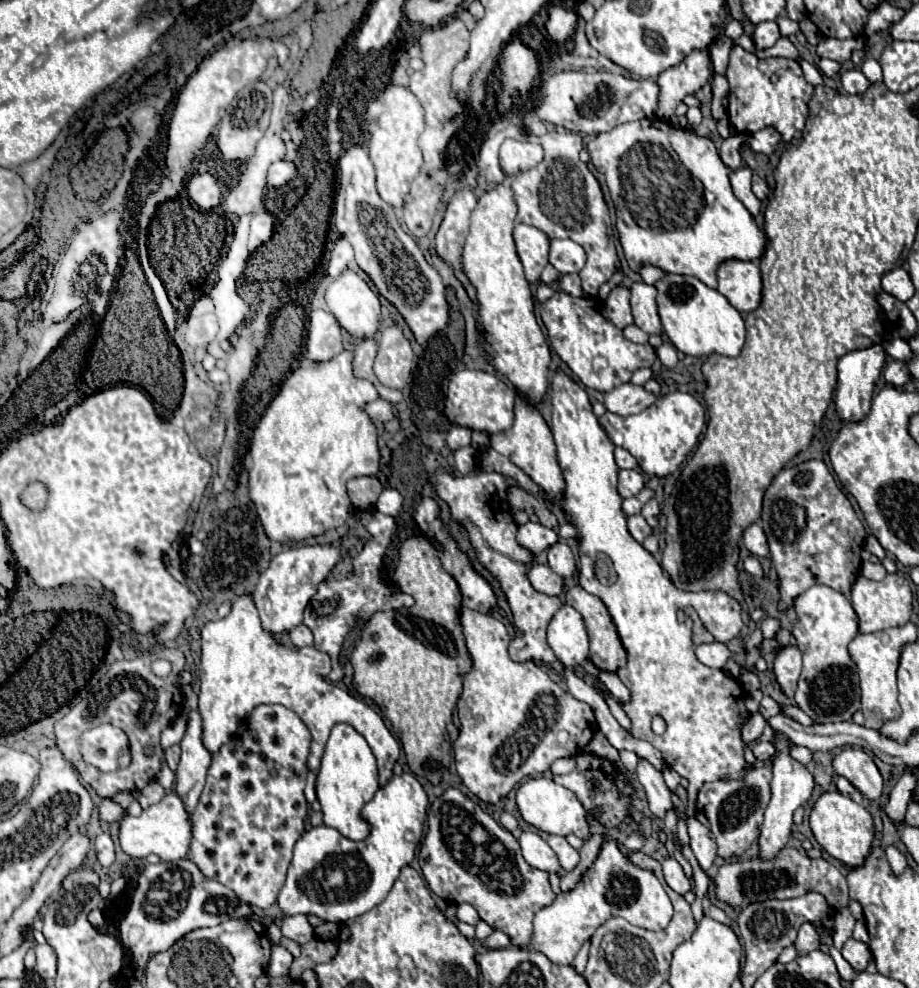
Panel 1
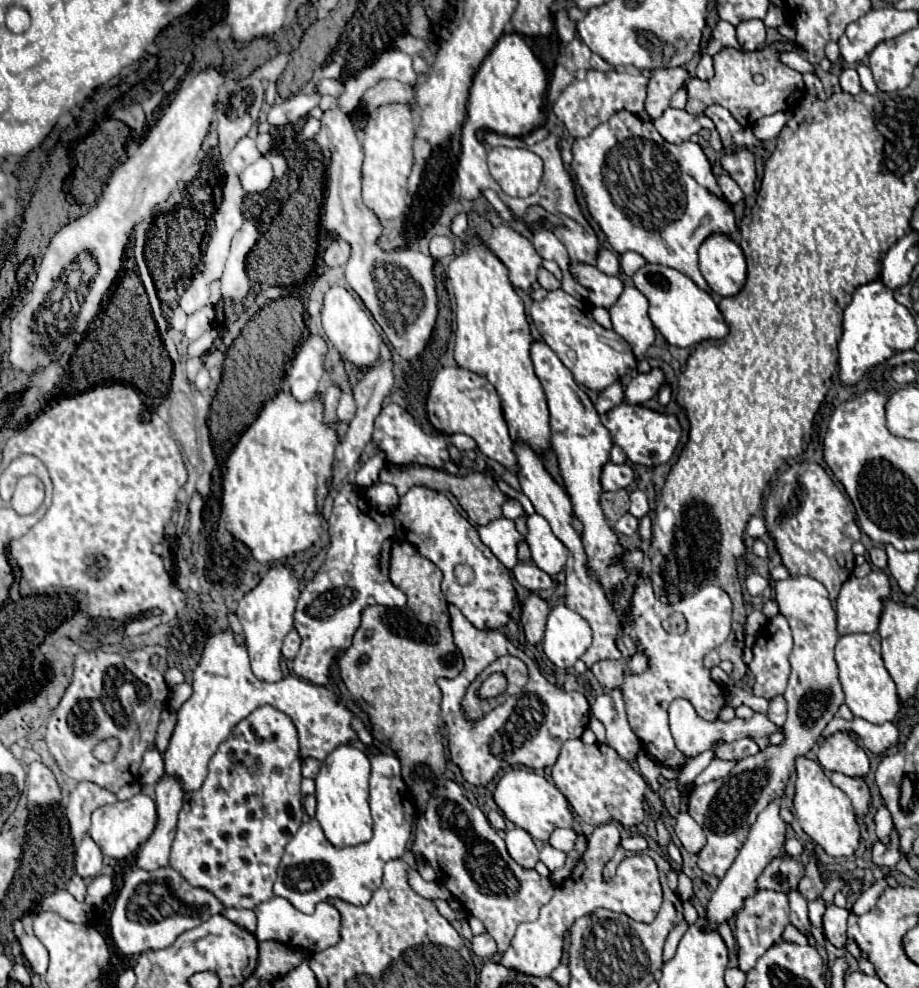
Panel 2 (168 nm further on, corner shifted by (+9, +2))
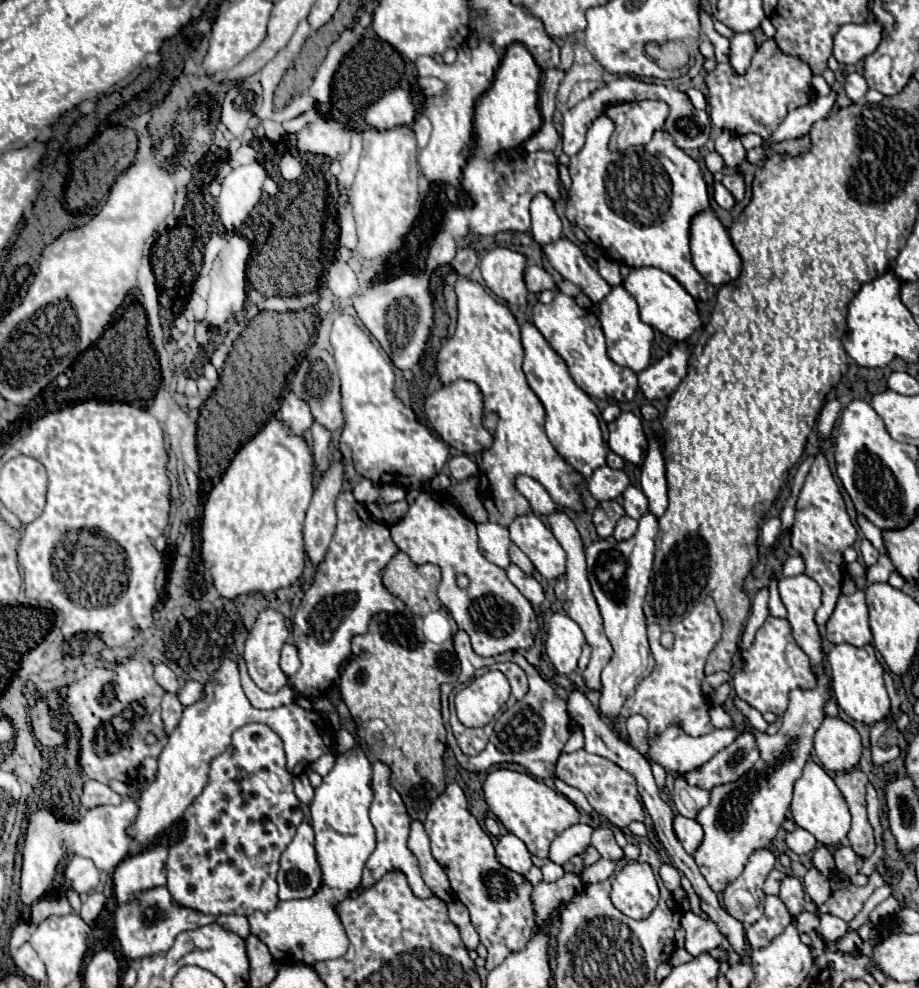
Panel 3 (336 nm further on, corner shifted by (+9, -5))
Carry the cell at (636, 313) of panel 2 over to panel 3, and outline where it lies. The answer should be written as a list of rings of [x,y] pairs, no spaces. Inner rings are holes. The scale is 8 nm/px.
[[[616,286],[596,306],[600,310],[600,314],[598,314],[600,326],[606,334],[608,358],[614,360],[618,366],[626,366],[626,368],[634,370],[636,374],[646,370],[650,366],[650,346],[652,346],[652,340],[654,340],[654,332],[648,324],[644,324],[640,320],[636,300],[622,286]]]

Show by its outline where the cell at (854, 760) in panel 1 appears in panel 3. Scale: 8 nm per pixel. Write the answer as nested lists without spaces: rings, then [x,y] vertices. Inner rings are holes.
[[[826,716],[814,736],[814,752],[830,772],[848,772],[860,762],[860,734],[842,718]]]

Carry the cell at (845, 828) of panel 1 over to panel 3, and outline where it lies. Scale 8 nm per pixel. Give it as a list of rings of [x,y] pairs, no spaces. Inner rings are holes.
[[[812,760],[805,764],[802,775],[794,784],[792,816],[800,828],[814,834],[814,838],[826,846],[842,844],[850,830],[850,812],[842,798],[842,792],[838,790],[838,786],[830,778],[830,774],[824,772],[824,768]]]

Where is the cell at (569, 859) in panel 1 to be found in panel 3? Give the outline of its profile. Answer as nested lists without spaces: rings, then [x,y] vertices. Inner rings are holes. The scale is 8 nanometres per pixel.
[[[548,862],[548,864],[542,866],[542,876],[544,876],[546,882],[554,882],[554,880],[564,876],[564,870],[562,870],[562,866],[558,866],[554,862]]]

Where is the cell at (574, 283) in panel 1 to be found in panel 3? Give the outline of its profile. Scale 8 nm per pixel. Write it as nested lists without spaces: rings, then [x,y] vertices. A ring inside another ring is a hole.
[[[528,264],[528,266],[524,268],[524,282],[526,282],[528,292],[532,292],[532,294],[540,294],[542,290],[554,288],[552,276],[550,276],[544,268],[534,266],[534,264]]]

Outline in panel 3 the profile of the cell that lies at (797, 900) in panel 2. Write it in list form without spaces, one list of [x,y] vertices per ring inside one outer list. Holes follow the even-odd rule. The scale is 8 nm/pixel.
[[[784,876],[784,880],[780,882],[780,900],[788,906],[790,914],[798,916],[804,908],[806,908],[806,902],[804,902],[804,888],[802,888],[802,882],[794,876]]]

